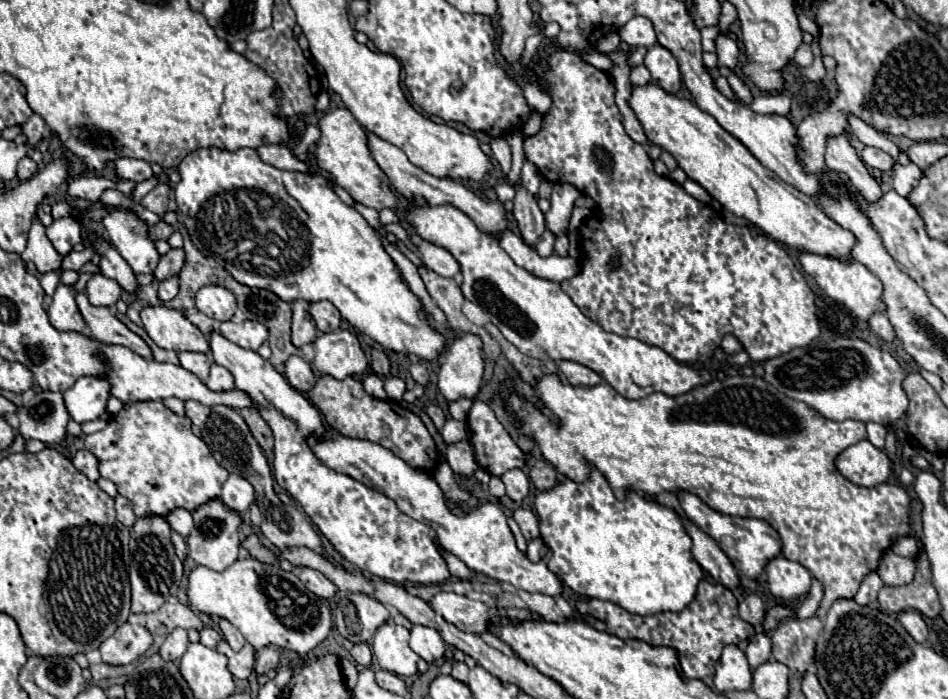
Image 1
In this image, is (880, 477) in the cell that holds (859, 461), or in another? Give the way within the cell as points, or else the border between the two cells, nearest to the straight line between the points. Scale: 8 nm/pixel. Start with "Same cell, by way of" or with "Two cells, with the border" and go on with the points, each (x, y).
Same cell, by way of (870, 466)

